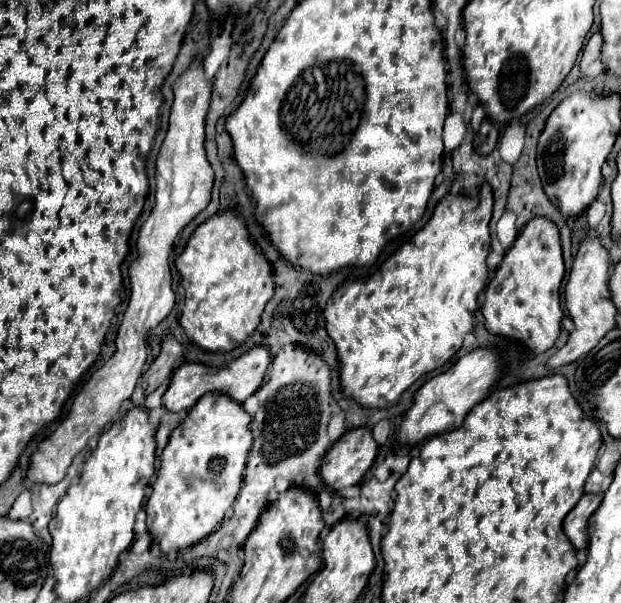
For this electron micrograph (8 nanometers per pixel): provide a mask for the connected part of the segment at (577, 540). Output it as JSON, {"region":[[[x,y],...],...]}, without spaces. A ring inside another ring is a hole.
{"region":[[[583,495],[581,501],[569,511],[569,515],[563,521],[565,535],[569,537],[571,545],[575,549],[587,549],[589,543],[589,519],[601,505],[599,495]]]}

